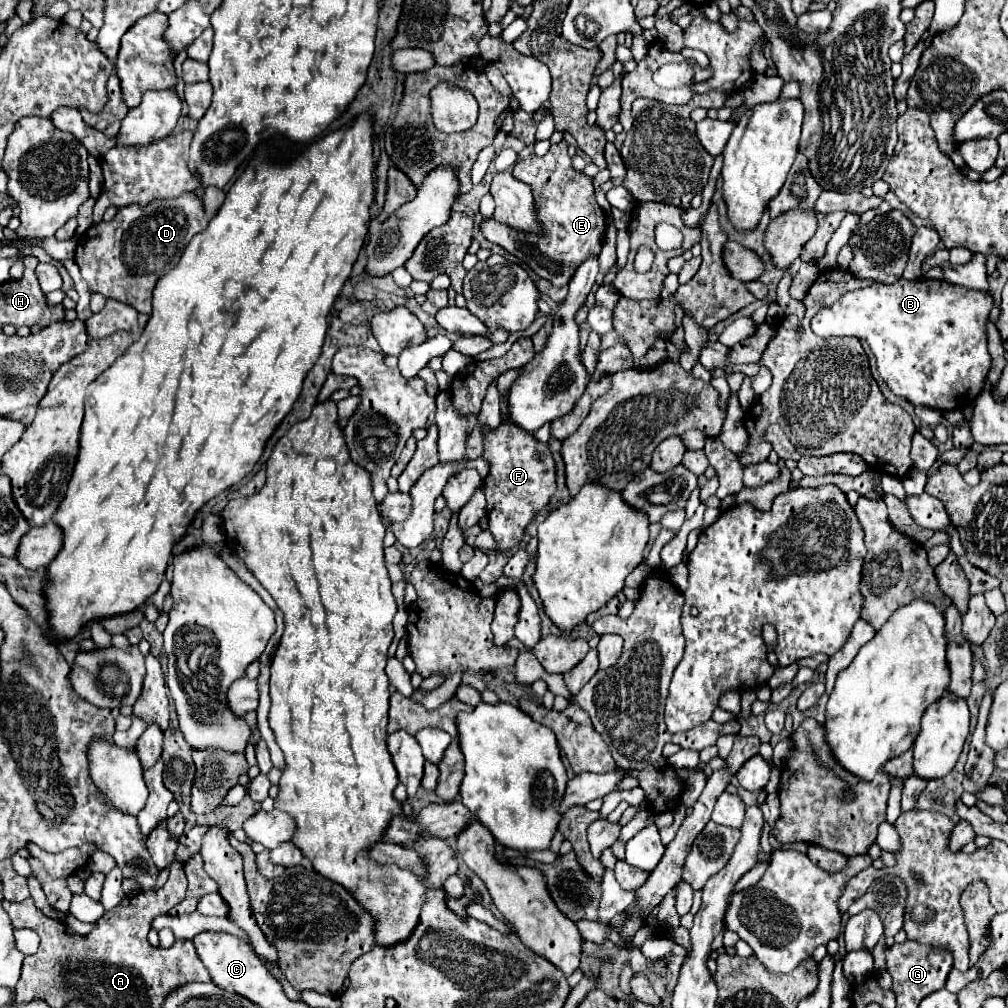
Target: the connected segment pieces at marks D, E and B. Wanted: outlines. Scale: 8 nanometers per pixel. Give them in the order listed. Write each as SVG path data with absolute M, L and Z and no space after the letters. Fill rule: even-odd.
M189 192L181 194L177 198L169 200L157 200L149 202L149 206L125 206L119 208L117 216L111 222L101 222L97 226L91 226L77 242L75 262L81 268L81 276L91 288L91 292L99 292L105 298L115 298L121 302L131 304L143 314L151 314L151 300L153 300L153 288L157 280L167 274L181 258L185 246L191 242L191 238L205 230L209 224L209 216L205 212L205 204L199 194Z
M565 140L551 144L549 152L543 158L531 154L519 160L513 168L513 176L533 188L539 220L545 226L545 236L513 230L493 218L481 222L481 232L489 242L499 244L501 248L517 256L537 276L549 280L557 288L565 286L571 280L575 268L585 260L585 256L599 254L605 236L605 212L595 202L593 178L577 174L573 170L567 146L569 144Z
M919 278L913 282L897 280L895 284L873 284L871 288L845 292L835 304L821 308L811 320L811 330L817 336L857 336L867 340L877 358L877 370L895 396L909 400L913 406L929 406L941 412L963 410L973 404L985 386L991 370L991 354L987 348L985 322L995 306L991 294L953 286L945 280Z

